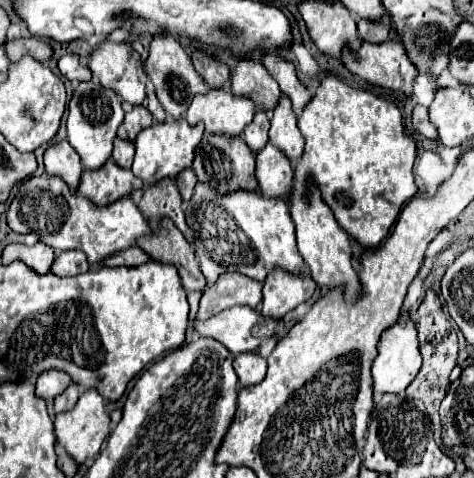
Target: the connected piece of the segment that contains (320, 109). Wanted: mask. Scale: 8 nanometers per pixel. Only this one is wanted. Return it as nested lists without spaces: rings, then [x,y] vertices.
[[[325,76],[315,98],[299,116],[299,130],[305,138],[305,152],[295,168],[295,180],[303,184],[305,190],[315,184],[321,192],[321,198],[331,206],[339,226],[361,246],[377,248],[389,234],[403,206],[417,196],[417,186],[413,182],[413,162],[417,148],[415,140],[411,140],[403,130],[401,110],[379,96],[349,88],[335,76]]]

